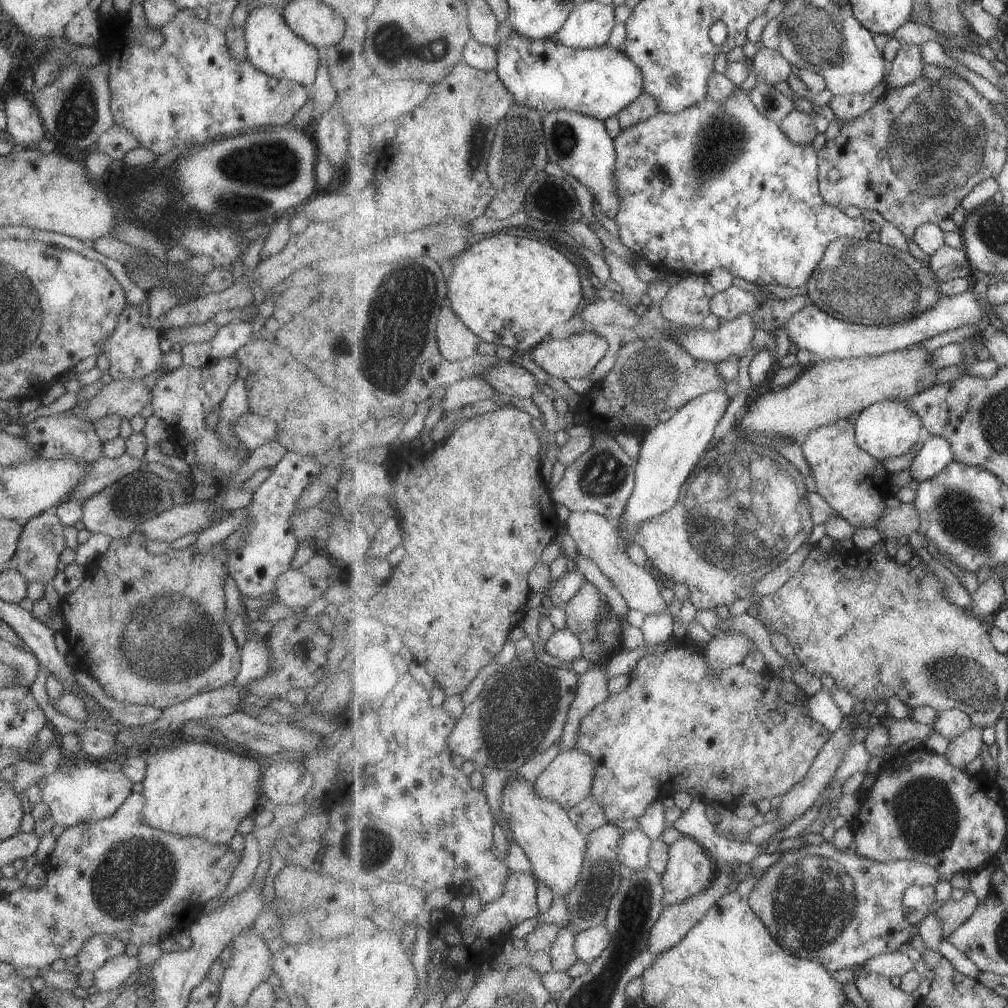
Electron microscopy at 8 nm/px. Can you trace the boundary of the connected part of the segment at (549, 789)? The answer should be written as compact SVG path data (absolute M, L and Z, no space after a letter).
M576 748L560 752L535 783L542 796L560 801L571 811L592 796L596 777L595 758Z

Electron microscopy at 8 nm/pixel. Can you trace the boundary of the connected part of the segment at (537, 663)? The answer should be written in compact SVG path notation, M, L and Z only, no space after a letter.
M536 658L526 661L515 659L494 673L486 682L479 698L464 708L458 726L449 736L448 748L454 754L471 760L480 769L499 768L514 775L528 760L550 750L563 738L580 683L581 675L574 670L555 668Z

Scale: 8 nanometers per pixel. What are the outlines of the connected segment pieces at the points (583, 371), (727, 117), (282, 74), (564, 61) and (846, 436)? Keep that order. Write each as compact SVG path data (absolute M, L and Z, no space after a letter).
M582 331L567 339L550 338L533 349L530 355L531 359L540 364L551 376L572 380L572 378L590 376L608 350L610 350L610 341L606 337L594 331Z
M741 87L735 95L718 109L710 114L702 102L696 106L687 108L678 114L658 113L656 116L635 124L627 129L622 129L616 138L617 151L619 152L619 164L617 168L617 179L619 182L619 195L622 198L621 209L616 218L620 226L620 236L626 244L638 256L650 259L657 266L664 264L668 268L678 270L692 270L696 275L707 275L714 269L726 267L732 270L735 276L740 276L748 281L762 284L778 284L778 286L798 287L808 285L810 279L815 275L816 269L825 259L827 250L836 239L842 237L858 238L868 241L870 234L874 232L874 224L864 216L850 218L844 208L830 204L821 191L820 173L821 162L819 150L814 144L796 144L789 139L784 132L781 123L770 120L754 104L750 93Z
M262 5L249 12L245 22L248 60L268 76L312 86L320 61L321 50L298 36L284 20L281 11L272 5Z
M518 31L503 38L499 46L499 75L520 103L542 113L560 109L572 109L602 120L618 116L626 107L645 93L645 74L643 68L627 53L605 44L599 47L576 48L556 40L555 37L535 39L524 36Z
M840 419L836 424L817 428L804 441L804 448L815 472L818 492L832 508L856 528L875 528L889 508L892 478L885 464L860 446L857 425Z

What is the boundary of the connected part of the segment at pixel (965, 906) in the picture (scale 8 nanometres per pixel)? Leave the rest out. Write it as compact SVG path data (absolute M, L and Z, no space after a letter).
M970 892L959 901L951 898L938 910L938 914L944 921L946 938L951 937L969 918L974 916L980 903L978 895Z

